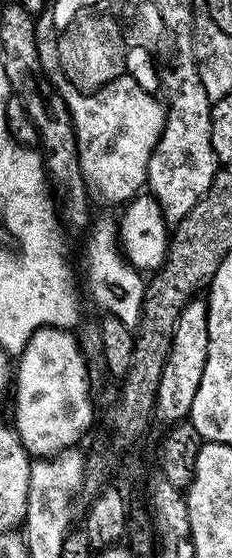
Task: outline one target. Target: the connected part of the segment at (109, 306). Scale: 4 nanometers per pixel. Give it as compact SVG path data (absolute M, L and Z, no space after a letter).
M101 217L92 222L93 238L89 241L89 250L85 253L85 273L89 276L89 293L93 301L105 315L112 315L127 326L136 326L141 319L141 304L145 298L144 280L137 281L129 263L119 248L119 225L116 220Z

